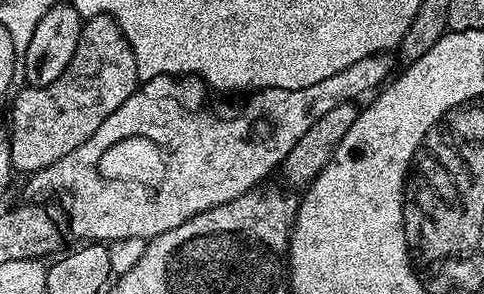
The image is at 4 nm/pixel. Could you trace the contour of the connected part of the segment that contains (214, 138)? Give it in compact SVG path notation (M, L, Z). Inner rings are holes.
M392 52L377 53L374 57L361 59L359 63L353 63L351 67L347 67L343 71L339 71L339 75L331 75L327 79L323 79L314 85L308 85L302 89L262 89L254 92L253 97L249 101L249 117L216 117L209 109L201 109L205 105L205 93L207 94L207 86L200 79L178 79L175 77L156 77L150 81L141 81L132 95L127 99L127 103L123 103L123 107L119 107L119 111L114 111L112 115L107 115L107 119L103 119L103 123L99 123L99 131L95 131L95 135L91 135L91 139L87 139L87 143L83 143L79 147L75 147L75 151L71 151L71 155L63 155L63 159L59 159L59 163L51 163L51 167L43 167L37 173L32 174L28 178L30 198L45 199L41 197L57 196L61 200L61 205L65 208L65 213L69 216L69 229L80 240L85 243L110 243L112 241L123 239L135 239L143 237L152 239L163 235L167 231L171 231L175 227L179 227L179 223L187 223L187 219L191 219L195 215L205 213L209 209L219 207L223 203L231 203L231 199L239 199L245 193L252 193L258 188L257 185L269 172L276 170L284 161L285 156L291 151L291 147L295 147L295 143L299 143L299 139L303 139L303 135L307 135L308 128L321 119L327 111L334 110L341 104L349 102L360 102L360 97L376 94L394 76L393 61L395 65L395 57ZM263 117L269 123L269 130L266 131L265 137L257 137L257 129L253 126L253 121L257 121Z

